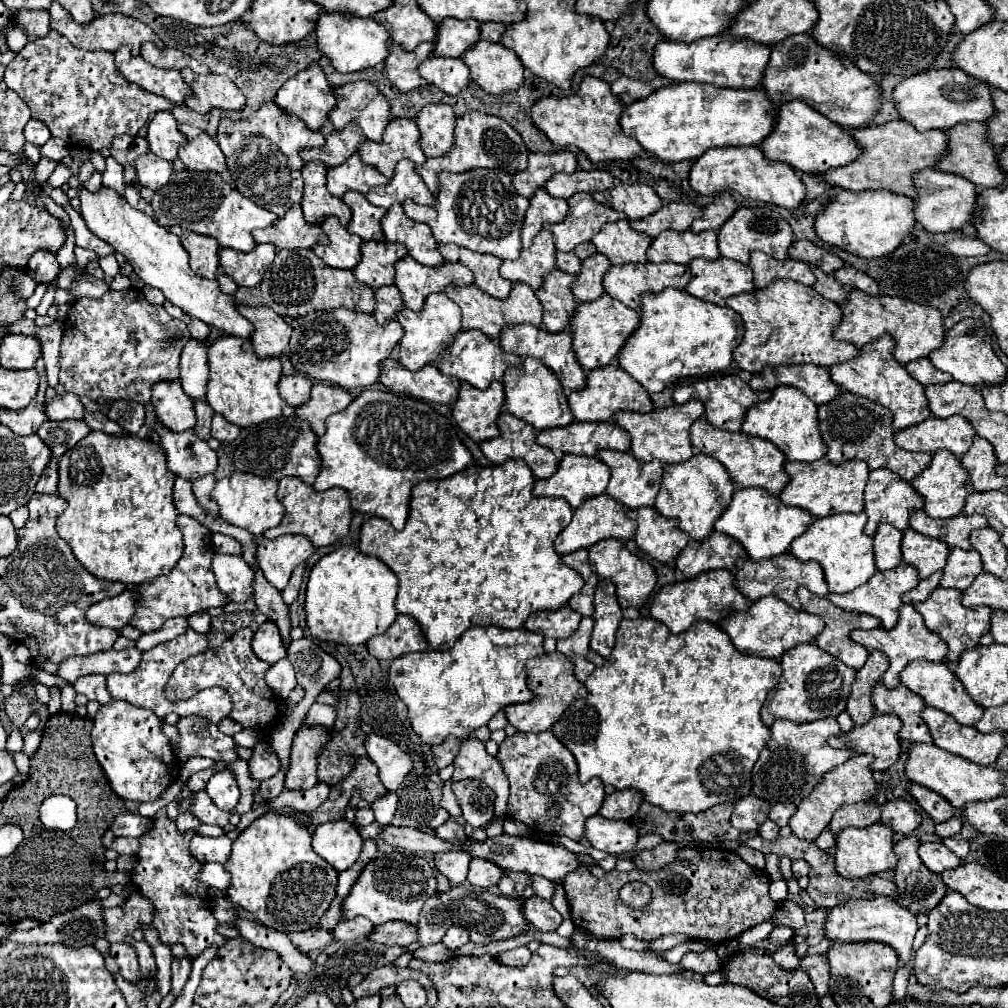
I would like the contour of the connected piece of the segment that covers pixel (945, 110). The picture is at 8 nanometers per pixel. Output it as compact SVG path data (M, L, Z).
M952 67L952 69L930 69L904 79L894 89L894 101L902 119L914 125L918 131L928 129L950 129L966 121L988 121L996 109L992 105L992 89L984 81Z

